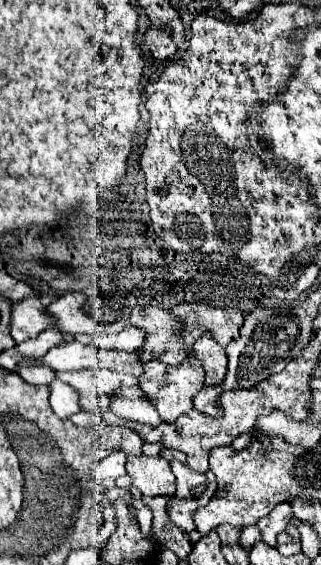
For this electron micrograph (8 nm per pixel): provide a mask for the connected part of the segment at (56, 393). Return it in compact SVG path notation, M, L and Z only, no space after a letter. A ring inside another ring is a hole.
M54 380L50 384L50 404L52 404L52 410L64 418L80 412L78 394L68 384L64 384L60 380Z

